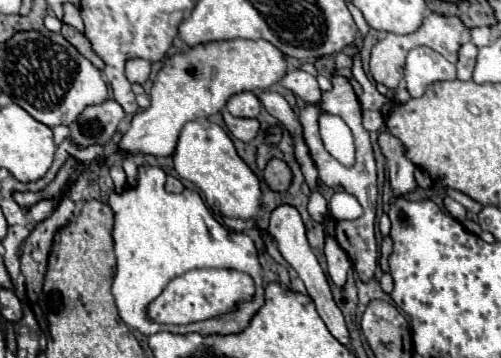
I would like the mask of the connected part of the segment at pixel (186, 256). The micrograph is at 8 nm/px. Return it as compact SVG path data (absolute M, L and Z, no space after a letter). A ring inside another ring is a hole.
M142 166L138 170L138 186L126 188L122 194L110 196L110 208L116 214L112 236L114 236L114 250L118 262L112 294L120 318L130 328L140 330L144 336L152 336L156 332L172 332L172 334L198 332L202 336L238 334L250 324L250 320L264 306L262 268L258 262L256 246L246 234L228 230L222 224L218 224L196 190L186 188L180 194L168 194L164 190L164 178L166 174L162 168ZM194 268L232 268L232 270L246 272L256 282L256 296L252 302L238 304L236 312L226 314L220 320L196 322L192 326L168 326L146 318L146 306L156 296L162 294L166 284L172 278Z

